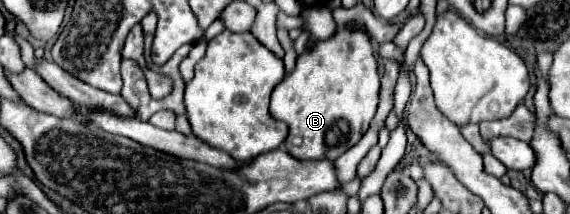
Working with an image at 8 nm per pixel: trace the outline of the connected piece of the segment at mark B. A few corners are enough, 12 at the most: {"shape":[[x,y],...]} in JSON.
{"shape":[[364,31],[298,57],[270,113],[286,151],[338,159],[368,131],[380,75]]}

